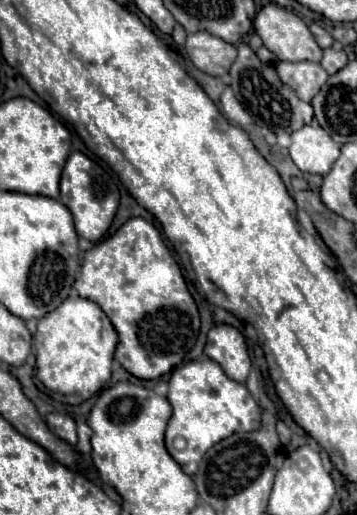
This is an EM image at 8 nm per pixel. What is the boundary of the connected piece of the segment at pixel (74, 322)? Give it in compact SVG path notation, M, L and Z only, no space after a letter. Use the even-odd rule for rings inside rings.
M67 298L39 320L33 340L37 348L37 378L45 388L61 394L79 394L87 400L109 382L119 336L107 314L95 302Z

